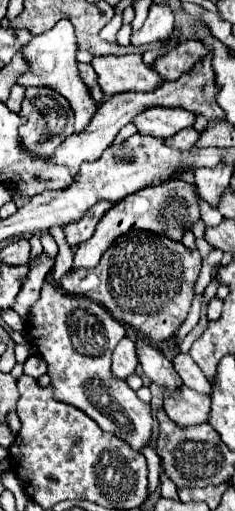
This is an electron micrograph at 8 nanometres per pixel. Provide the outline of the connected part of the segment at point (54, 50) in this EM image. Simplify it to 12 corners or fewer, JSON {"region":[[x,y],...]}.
{"region":[[71,21],[21,47],[21,87],[55,89],[85,129],[97,105],[77,73]]}

